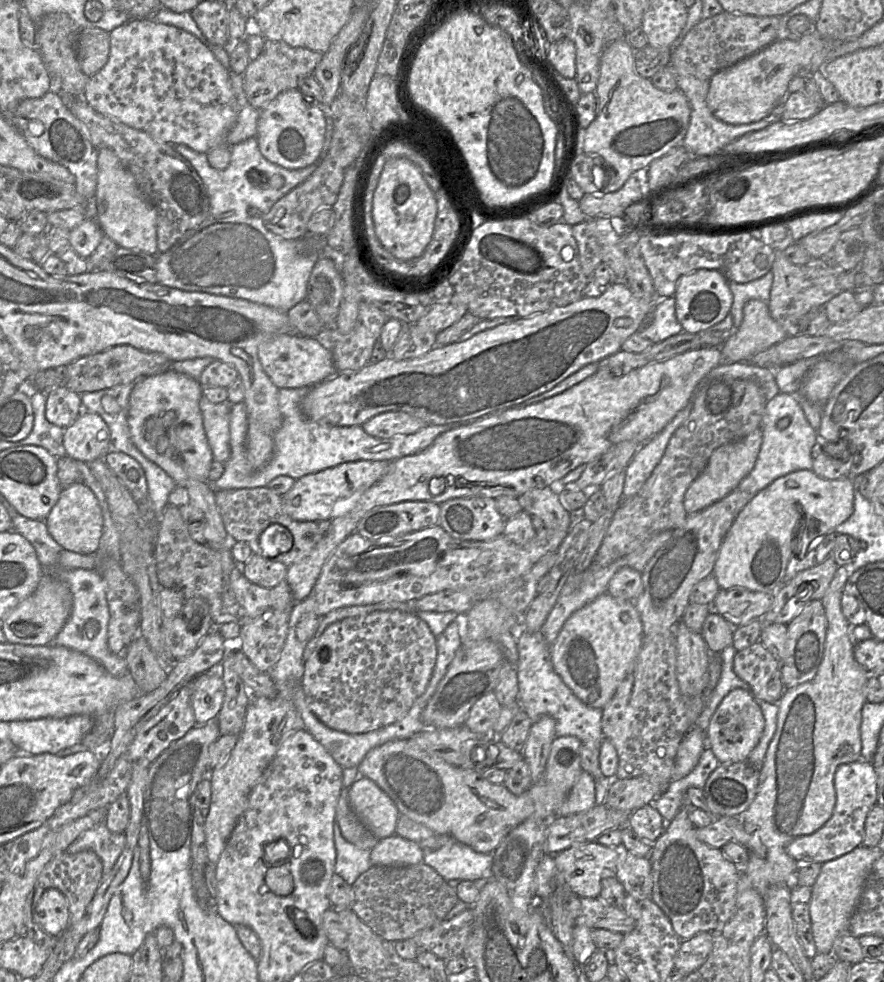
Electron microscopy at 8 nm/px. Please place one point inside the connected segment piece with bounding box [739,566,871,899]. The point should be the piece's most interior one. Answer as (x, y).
(818, 723)

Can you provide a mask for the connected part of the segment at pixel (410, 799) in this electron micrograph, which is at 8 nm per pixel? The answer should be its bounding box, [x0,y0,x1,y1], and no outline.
[357,736,581,853]

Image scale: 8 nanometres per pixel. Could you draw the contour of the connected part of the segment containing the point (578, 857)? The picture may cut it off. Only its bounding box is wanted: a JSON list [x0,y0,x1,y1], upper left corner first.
[554,840,623,898]

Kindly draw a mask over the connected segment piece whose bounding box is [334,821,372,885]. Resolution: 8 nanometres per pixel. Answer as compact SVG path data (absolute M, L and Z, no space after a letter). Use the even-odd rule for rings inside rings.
M336 821L334 824L334 843L336 850L334 871L349 885L352 885L362 873L372 866L371 850L357 847L348 842L343 837Z

